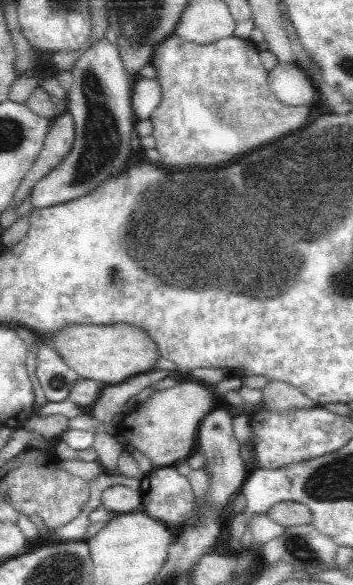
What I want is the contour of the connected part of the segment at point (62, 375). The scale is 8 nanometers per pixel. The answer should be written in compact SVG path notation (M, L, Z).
M42 340L37 352L36 376L48 401L60 402L67 398L80 375L70 369L52 345Z

